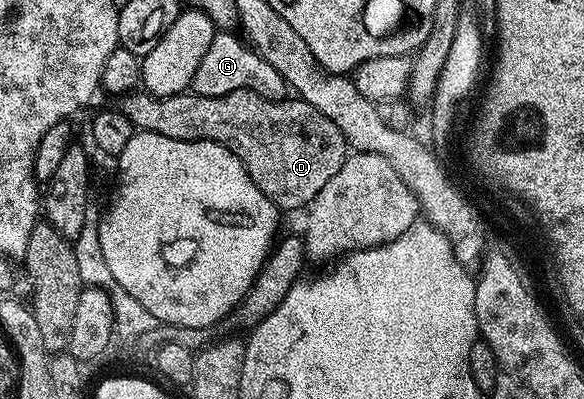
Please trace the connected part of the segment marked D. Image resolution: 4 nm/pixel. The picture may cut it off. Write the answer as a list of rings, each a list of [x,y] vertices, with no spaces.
[[[144,89],[131,91],[120,96],[119,109],[133,123],[137,131],[159,133],[163,137],[175,137],[175,141],[199,141],[206,139],[212,143],[221,143],[247,169],[251,181],[282,212],[293,211],[296,207],[308,208],[313,198],[339,173],[351,148],[346,143],[343,133],[335,125],[335,121],[327,121],[319,109],[300,97],[286,97],[279,101],[271,101],[267,97],[259,97],[259,93],[251,93],[247,89],[239,89],[235,93],[227,93],[223,97],[203,97],[192,93],[168,95],[159,98]]]

